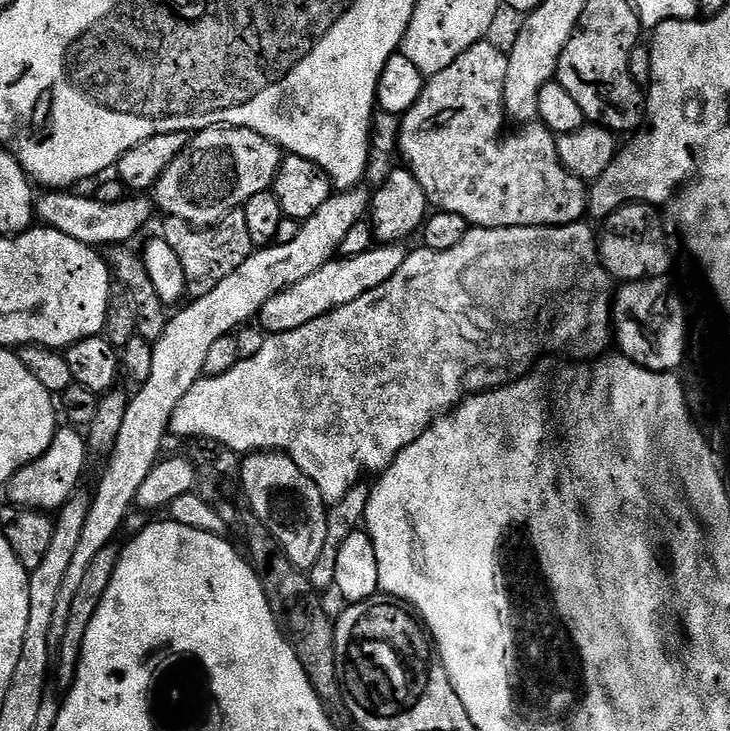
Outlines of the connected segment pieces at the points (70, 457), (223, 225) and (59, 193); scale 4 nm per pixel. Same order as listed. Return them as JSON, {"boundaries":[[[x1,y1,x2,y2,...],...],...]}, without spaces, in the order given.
{"boundaries":[[[61,427,51,446,37,460,31,460,26,466,19,468,8,481,7,503,17,508,34,508,49,514,55,513,72,498,87,460,90,460,90,453,85,437,75,427]],[[228,210,218,223,210,225,208,228,194,228,192,225,182,222,182,218,167,217,163,221,164,229,162,235,166,242,170,242,170,250,178,256,180,269,184,271,187,280,187,287,200,288,201,293,209,292,226,274,230,274,246,258,251,256,254,245,250,234,246,230,246,218,243,211]],[[48,190,44,197,34,204,34,216,45,228,53,228,66,238,74,238,89,246,111,246,113,244,128,244,131,236,151,218,154,204,147,195,132,194,113,204,103,204,93,200,91,195,75,196,72,190]]]}

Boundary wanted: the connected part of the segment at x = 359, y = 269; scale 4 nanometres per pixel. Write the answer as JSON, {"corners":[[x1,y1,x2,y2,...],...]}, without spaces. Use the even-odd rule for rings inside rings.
{"corners":[[386,242,375,245,362,254,329,260,314,273,269,297,258,311,259,327,270,334,289,332,305,325,306,322,313,321,316,317,324,316,336,307,349,304,362,293,389,281,398,272,408,253,406,248,396,247,400,246]]}

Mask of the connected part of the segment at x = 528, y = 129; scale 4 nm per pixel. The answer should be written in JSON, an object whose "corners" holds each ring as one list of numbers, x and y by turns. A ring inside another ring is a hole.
{"corners":[[480,38,467,45,463,50,456,53,456,56,446,65,427,77,425,86,420,91,420,96,412,104,407,112,403,113,399,121,398,131,398,156,404,160,403,163,414,174,418,186,428,196,433,205,438,206,439,211,458,214,464,220,465,225,478,228,509,228,510,226,550,226,551,224,574,224,585,219,589,211,588,194,589,189,585,181,577,176,575,172,569,172,556,155,556,146,553,133,549,132,539,122,528,122,521,125,516,132,510,133,507,137,500,136,500,118,502,119,501,103,501,69,502,52,499,52,488,38]]}

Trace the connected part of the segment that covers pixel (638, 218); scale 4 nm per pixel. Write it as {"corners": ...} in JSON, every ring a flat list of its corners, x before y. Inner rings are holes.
{"corners":[[625,202,603,217,604,229,598,232,600,259,617,281,635,282,673,271,672,248,668,245,668,232,664,229,663,219,661,209,643,202]]}

